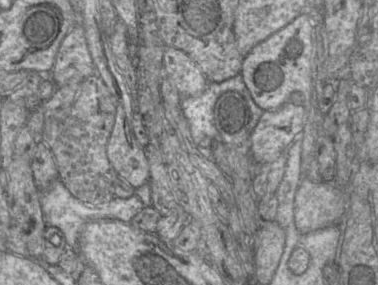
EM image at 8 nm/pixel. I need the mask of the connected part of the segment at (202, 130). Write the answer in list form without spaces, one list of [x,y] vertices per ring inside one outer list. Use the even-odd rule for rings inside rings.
[[[240,74],[222,82],[210,81],[202,93],[181,97],[181,108],[188,121],[195,146],[212,148],[213,151],[213,140],[221,142],[213,124],[213,109],[221,94],[226,91],[237,91],[242,96],[253,99],[242,81]]]

